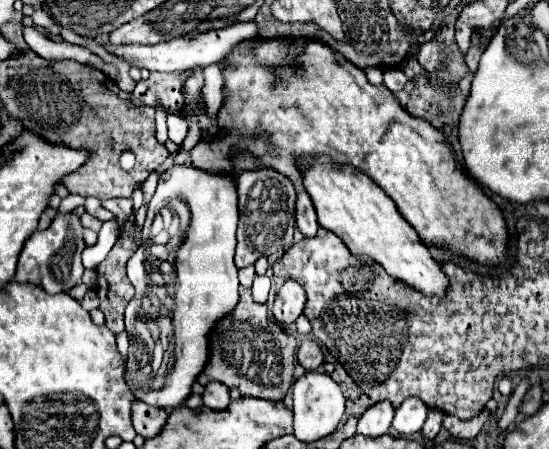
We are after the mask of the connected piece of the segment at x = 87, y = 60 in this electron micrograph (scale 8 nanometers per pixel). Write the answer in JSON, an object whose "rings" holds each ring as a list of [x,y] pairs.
{"rings":[[[25,28],[25,42],[29,44],[29,48],[35,54],[39,54],[47,62],[73,60],[73,62],[87,64],[87,66],[93,66],[97,70],[103,70],[103,60],[99,56],[95,56],[89,48],[75,46],[75,44],[67,44],[67,42],[53,42],[53,40],[45,38],[35,28]]]}

